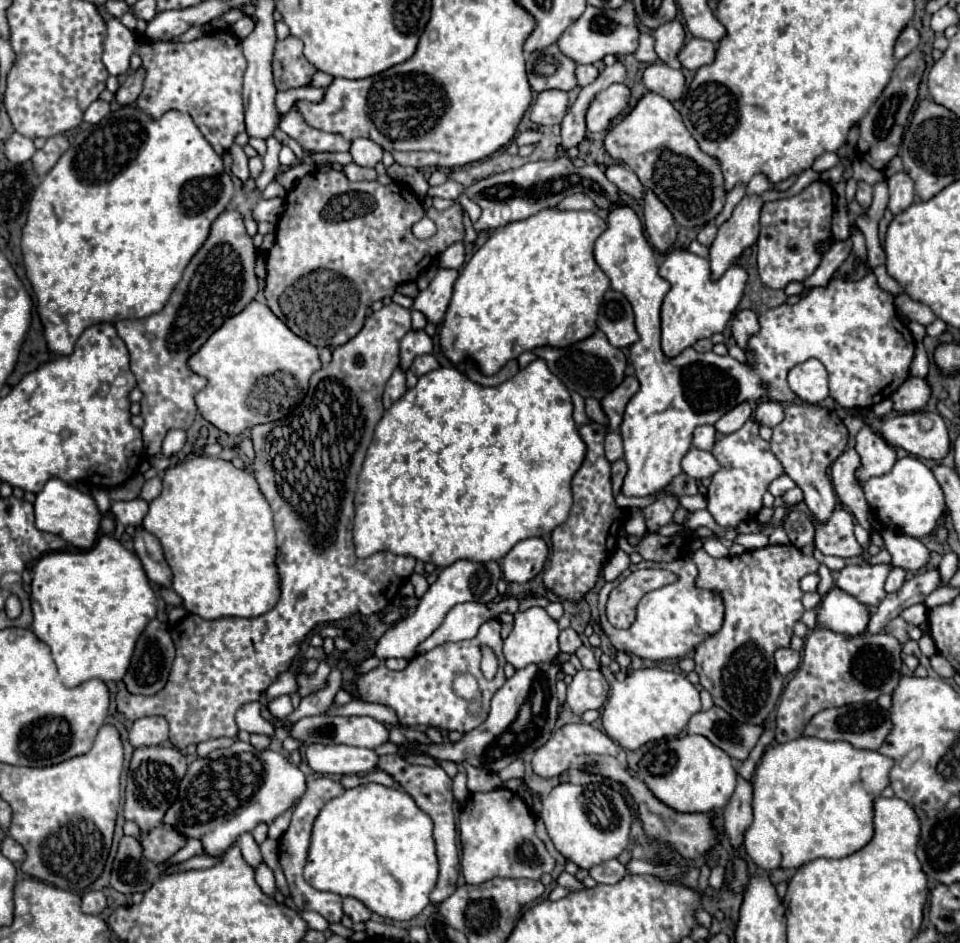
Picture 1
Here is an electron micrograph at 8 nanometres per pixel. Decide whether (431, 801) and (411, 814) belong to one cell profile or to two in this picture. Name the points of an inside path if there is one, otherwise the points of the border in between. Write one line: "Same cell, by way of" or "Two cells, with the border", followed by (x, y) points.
Two cells, with the border (402, 789), (403, 792), (411, 795), (416, 805), (432, 818), (438, 862)

